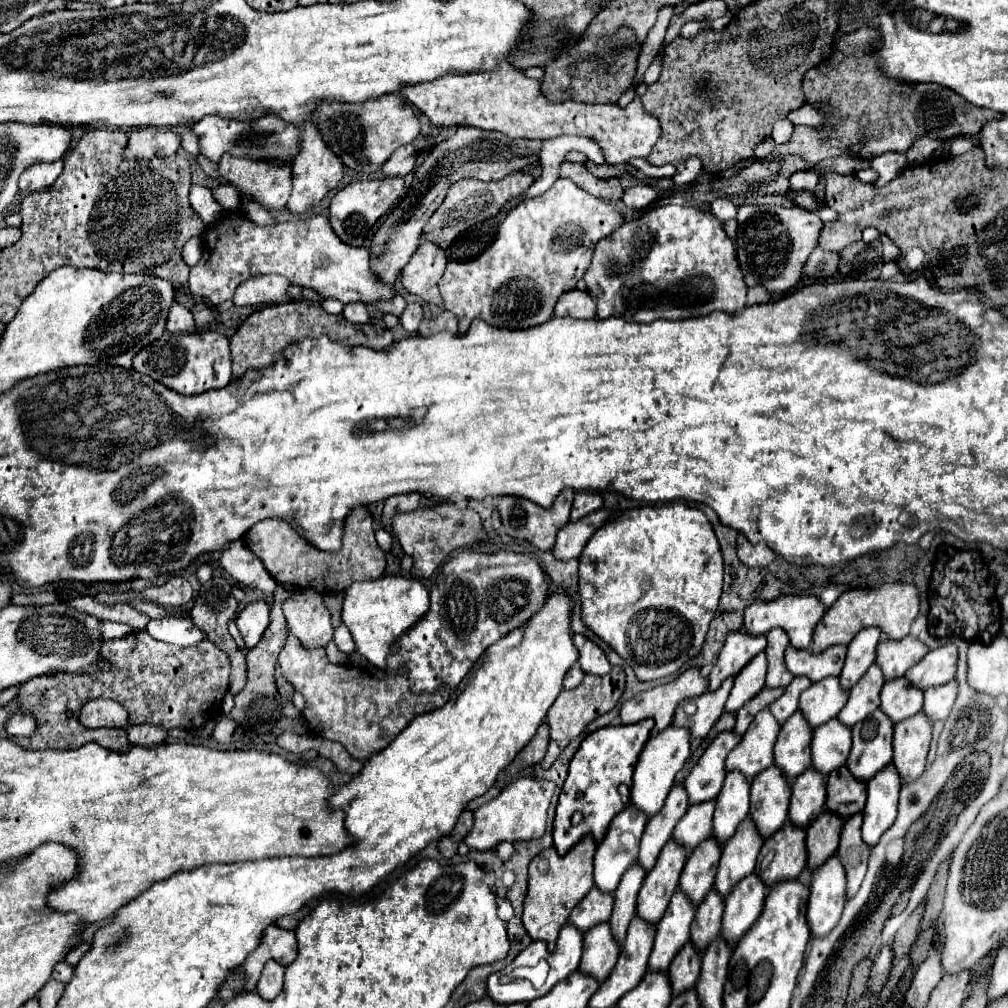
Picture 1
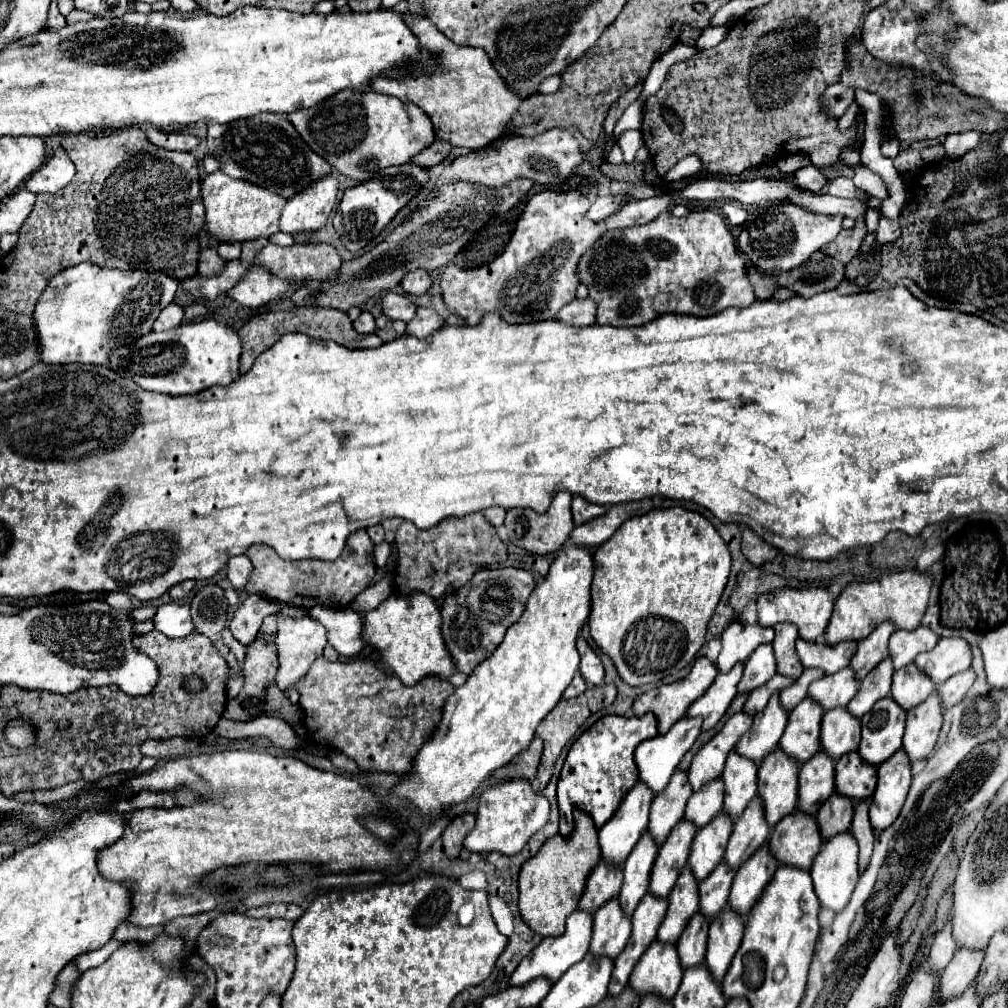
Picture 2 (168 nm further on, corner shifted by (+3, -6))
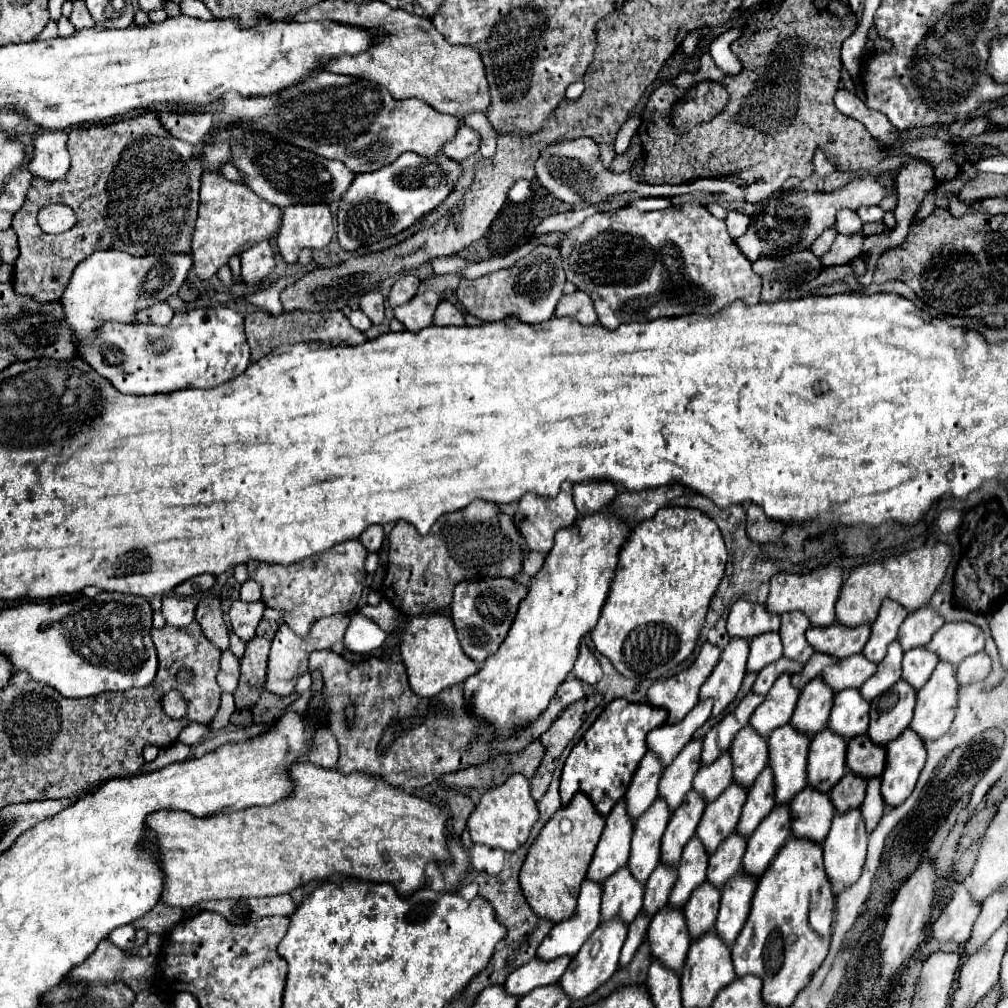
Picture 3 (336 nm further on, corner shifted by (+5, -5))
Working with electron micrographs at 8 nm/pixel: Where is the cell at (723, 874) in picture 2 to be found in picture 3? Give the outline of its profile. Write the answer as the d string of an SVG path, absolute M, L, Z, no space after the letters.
M739 833L729 835L717 851L709 857L709 867L707 867L707 881L721 887L725 885L733 875L741 871L741 859L747 849L747 839L741 837Z

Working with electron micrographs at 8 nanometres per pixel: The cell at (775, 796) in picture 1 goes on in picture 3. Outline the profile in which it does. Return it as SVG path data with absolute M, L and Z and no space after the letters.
M791 723L781 725L769 735L769 765L775 775L775 801L789 803L801 789L807 787L807 753L811 737L797 731Z

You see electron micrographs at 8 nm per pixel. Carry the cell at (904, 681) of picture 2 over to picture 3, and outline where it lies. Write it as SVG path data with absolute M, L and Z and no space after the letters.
M927 647L909 649L909 653L905 653L903 657L903 679L919 691L931 677L937 663L937 655L929 653Z

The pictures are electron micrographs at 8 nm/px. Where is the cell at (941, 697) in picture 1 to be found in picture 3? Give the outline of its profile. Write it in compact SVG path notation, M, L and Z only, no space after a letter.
M981 651L973 657L965 657L965 661L961 661L957 665L957 679L959 685L971 685L977 681L983 681L991 671L991 657Z

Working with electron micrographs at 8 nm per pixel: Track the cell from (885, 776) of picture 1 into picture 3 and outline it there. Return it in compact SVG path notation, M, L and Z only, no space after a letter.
M911 729L887 745L887 765L881 775L881 793L889 807L901 805L911 795L925 759L925 743Z

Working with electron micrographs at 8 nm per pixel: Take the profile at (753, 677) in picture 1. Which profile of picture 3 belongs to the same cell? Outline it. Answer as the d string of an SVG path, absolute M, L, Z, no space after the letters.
M763 633L753 637L751 641L751 653L747 659L747 671L759 673L765 665L777 661L783 657L781 649L781 637L779 633Z

